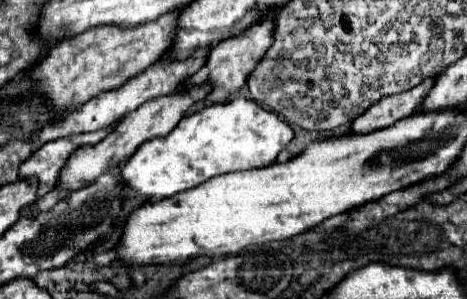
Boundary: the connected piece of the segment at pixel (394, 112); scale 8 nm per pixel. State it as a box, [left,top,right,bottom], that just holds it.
[346,80,434,134]

